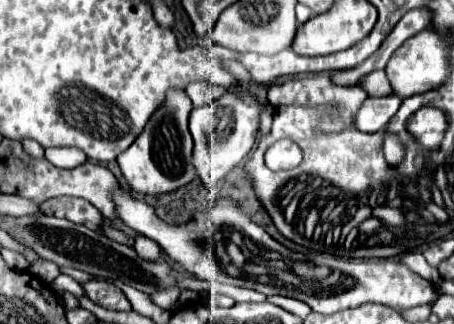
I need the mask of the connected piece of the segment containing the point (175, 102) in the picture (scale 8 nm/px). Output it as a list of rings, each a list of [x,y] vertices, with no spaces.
[[[174,91],[164,101],[162,109],[150,117],[146,129],[136,137],[134,145],[118,157],[118,165],[126,183],[140,195],[164,195],[188,185],[196,177],[192,163],[192,135],[188,131],[188,115],[192,111],[192,101],[184,91]]]

